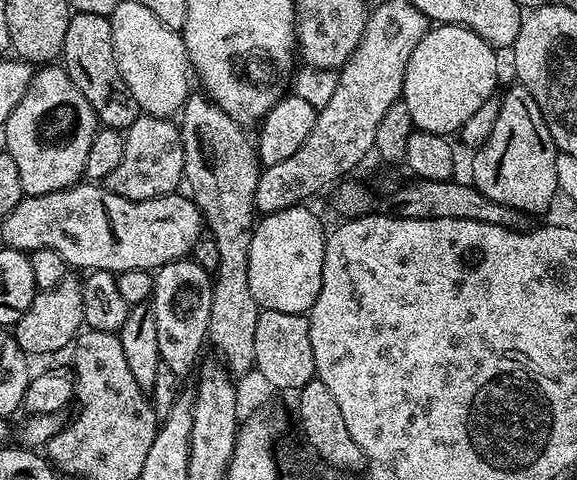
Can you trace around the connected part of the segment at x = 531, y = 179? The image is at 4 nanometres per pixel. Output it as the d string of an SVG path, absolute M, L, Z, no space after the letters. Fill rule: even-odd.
M514 86L499 100L497 122L489 130L489 138L474 153L471 176L475 189L501 206L528 214L543 212L557 199L559 191L554 158L557 153L549 126L543 120L533 94L521 86Z

